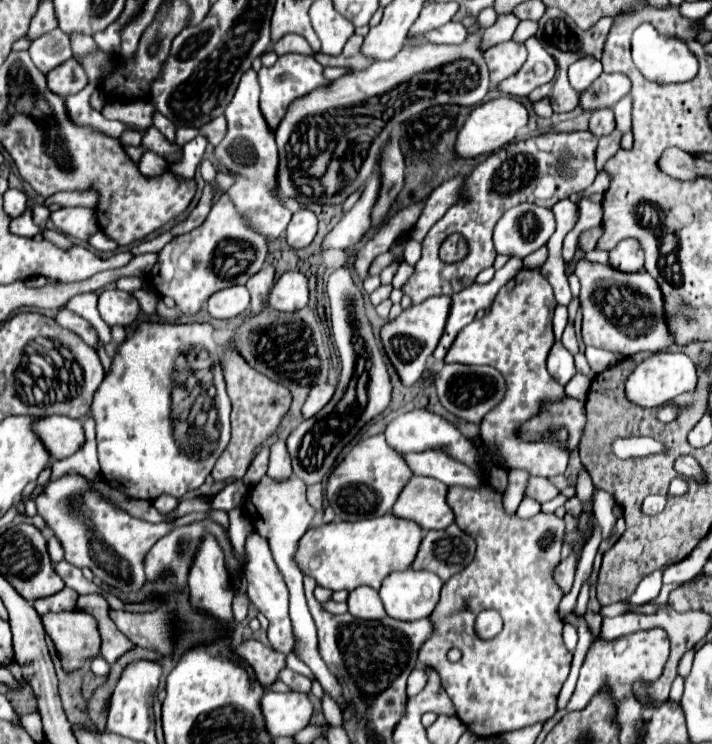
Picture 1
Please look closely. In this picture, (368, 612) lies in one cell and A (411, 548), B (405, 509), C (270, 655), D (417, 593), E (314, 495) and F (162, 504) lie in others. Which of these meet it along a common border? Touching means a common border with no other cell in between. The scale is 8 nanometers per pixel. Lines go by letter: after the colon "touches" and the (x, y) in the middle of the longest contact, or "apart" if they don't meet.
A: touches (365, 585)
B: apart
C: apart
D: touches (381, 603)
E: apart
F: apart

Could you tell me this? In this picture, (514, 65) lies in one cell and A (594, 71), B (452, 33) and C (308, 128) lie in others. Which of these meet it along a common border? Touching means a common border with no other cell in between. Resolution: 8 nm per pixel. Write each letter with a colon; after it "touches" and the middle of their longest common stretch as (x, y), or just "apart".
A: apart
B: apart
C: touches (487, 67)

